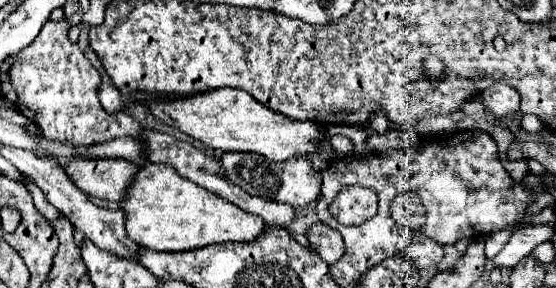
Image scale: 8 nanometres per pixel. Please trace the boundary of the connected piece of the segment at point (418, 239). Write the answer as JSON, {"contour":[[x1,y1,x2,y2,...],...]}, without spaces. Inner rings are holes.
{"contour":[[415,234,413,242,409,244,409,248,405,250,409,254,409,258,415,262,417,268,437,268,437,264,443,260,443,246,437,244,435,240,423,236,423,234]]}

